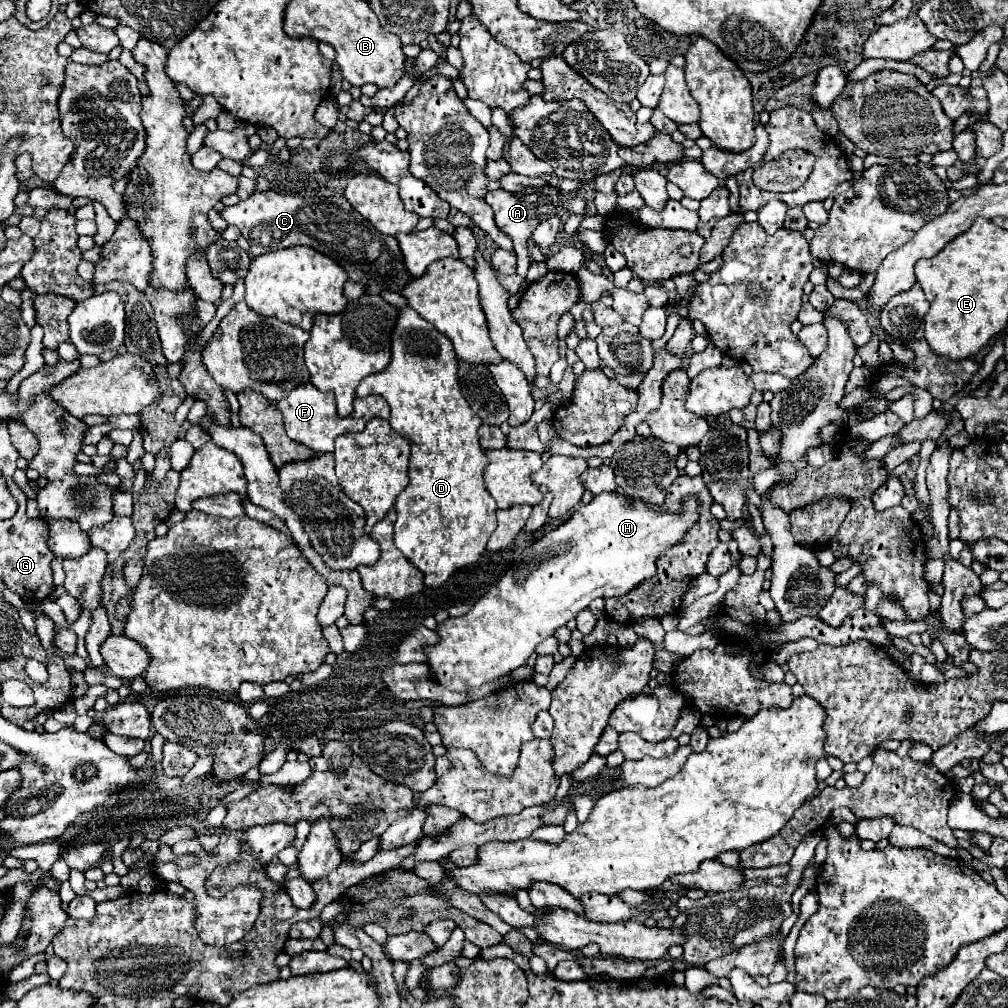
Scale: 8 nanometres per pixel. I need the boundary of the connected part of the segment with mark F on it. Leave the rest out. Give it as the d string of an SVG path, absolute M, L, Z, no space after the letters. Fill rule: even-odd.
M306 383L306 385L296 387L286 399L280 400L278 409L284 415L284 425L286 425L288 437L292 441L296 441L296 443L302 443L302 445L314 449L316 453L332 453L334 451L334 439L338 435L362 431L372 417L382 417L382 419L388 419L390 417L388 403L380 395L372 395L368 399L356 399L356 405L354 405L352 415L342 419L336 413L336 401L334 401L332 391L322 393L312 383Z

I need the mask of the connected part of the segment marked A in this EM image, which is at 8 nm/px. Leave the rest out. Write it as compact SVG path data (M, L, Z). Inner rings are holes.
M526 187L518 193L510 193L504 189L496 189L496 191L488 191L486 193L486 203L492 207L494 211L494 219L496 225L512 237L514 241L514 249L518 255L518 275L526 277L528 267L530 267L530 259L528 259L528 251L526 251L526 241L532 237L532 231L538 227L538 223L542 223L544 219L550 219L552 215L556 215L556 211L564 211L564 203L560 197L560 191L556 187Z

